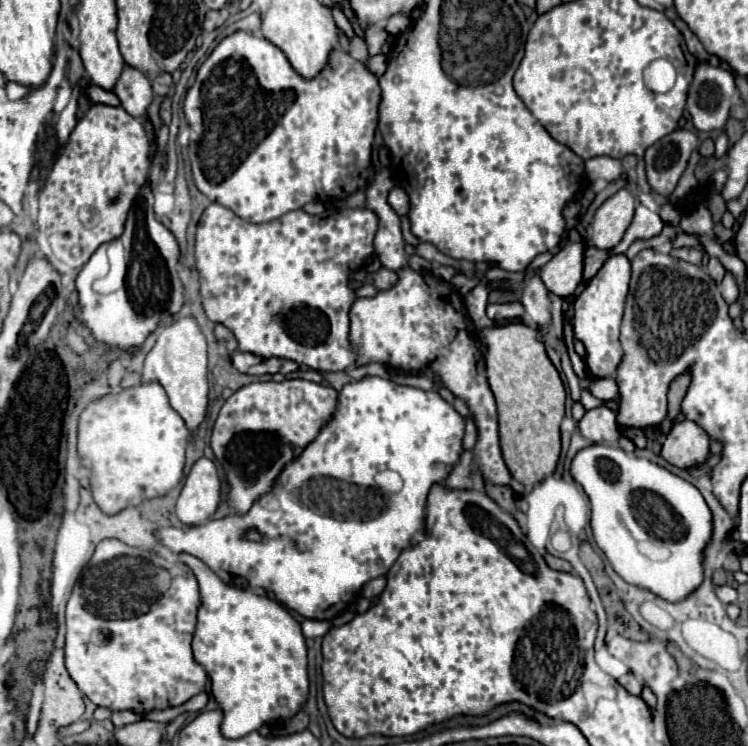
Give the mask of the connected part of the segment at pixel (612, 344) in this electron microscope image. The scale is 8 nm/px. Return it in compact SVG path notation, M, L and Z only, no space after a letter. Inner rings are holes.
M611 255L573 303L575 307L573 333L575 339L579 339L585 345L585 365L589 375L595 379L613 377L619 367L619 361L623 361L623 349L619 345L619 327L623 319L629 277L631 277L629 259L625 255Z

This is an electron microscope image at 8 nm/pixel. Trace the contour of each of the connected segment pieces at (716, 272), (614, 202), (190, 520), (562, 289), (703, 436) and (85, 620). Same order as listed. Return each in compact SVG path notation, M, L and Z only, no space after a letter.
M709 257L709 263L707 263L707 273L717 281L717 283L721 283L721 279L723 279L723 275L725 275L725 267L721 265L721 261L719 259L715 259L715 257Z
M629 189L617 191L613 197L609 197L595 213L595 219L591 223L591 243L597 249L611 249L615 247L625 229L629 227L635 211L635 199Z
M207 457L199 459L177 499L177 517L185 525L207 521L221 505L221 477L215 463Z
M567 243L537 275L545 289L557 297L567 299L573 295L583 273L583 243Z
M685 419L673 425L661 447L661 457L679 469L701 467L709 459L709 445L711 437L705 433L705 429Z
M119 539L101 541L91 557L91 569L87 563L67 603L65 667L71 679L95 705L111 711L129 709L143 715L153 709L183 705L207 683L207 673L191 653L197 607L199 587L187 565L167 563L157 553L129 547Z

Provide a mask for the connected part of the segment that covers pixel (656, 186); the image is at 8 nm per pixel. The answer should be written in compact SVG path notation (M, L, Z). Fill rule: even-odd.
M677 129L645 151L647 179L655 193L665 197L673 193L697 143L699 139L693 131Z

